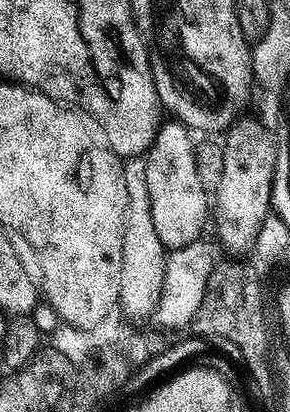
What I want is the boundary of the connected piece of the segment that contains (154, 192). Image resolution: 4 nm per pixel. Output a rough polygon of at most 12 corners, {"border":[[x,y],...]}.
{"border":[[164,122],[145,156],[163,248],[194,243],[209,219],[192,132]]}

